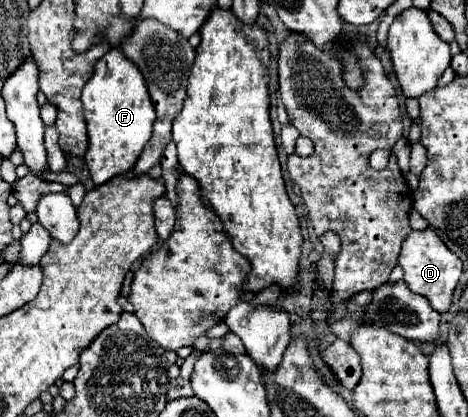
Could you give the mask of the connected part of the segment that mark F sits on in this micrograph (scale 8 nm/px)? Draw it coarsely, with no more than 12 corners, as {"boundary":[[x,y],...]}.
{"boundary":[[112,47],[84,85],[84,159],[132,171],[156,119],[142,71]]}

